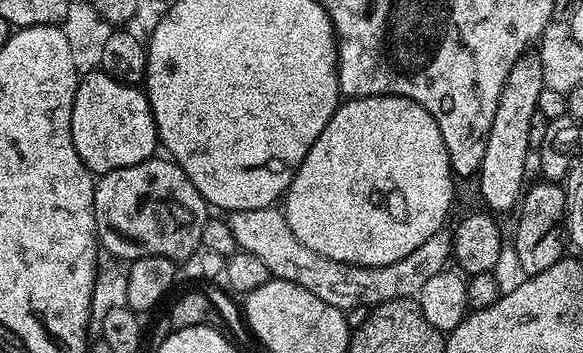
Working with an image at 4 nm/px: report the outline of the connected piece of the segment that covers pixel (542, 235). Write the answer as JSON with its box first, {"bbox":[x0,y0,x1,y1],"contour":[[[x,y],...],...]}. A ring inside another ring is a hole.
{"bbox":[515,180,567,276],"contour":[[[539,180],[536,186],[528,185],[518,207],[519,223],[515,226],[515,258],[530,276],[553,268],[564,257],[563,238],[565,242],[565,219],[567,216],[567,192],[560,183]]]}

